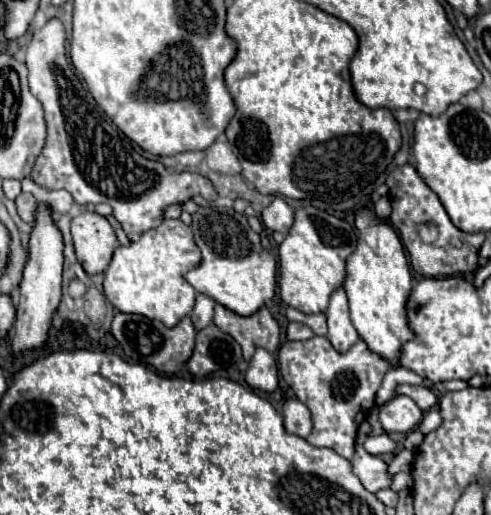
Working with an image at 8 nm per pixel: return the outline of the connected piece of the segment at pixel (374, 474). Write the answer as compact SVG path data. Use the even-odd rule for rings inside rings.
M364 434L358 436L358 444L356 444L356 454L352 458L352 466L354 466L354 474L360 478L362 486L370 492L378 492L382 488L390 488L392 484L392 476L388 474L388 464L380 458L380 456L372 456L362 448L364 442Z

